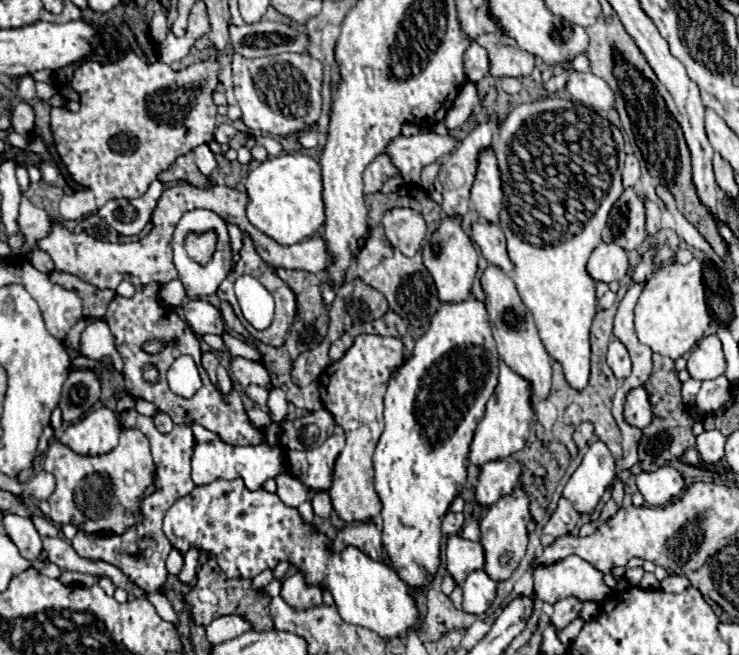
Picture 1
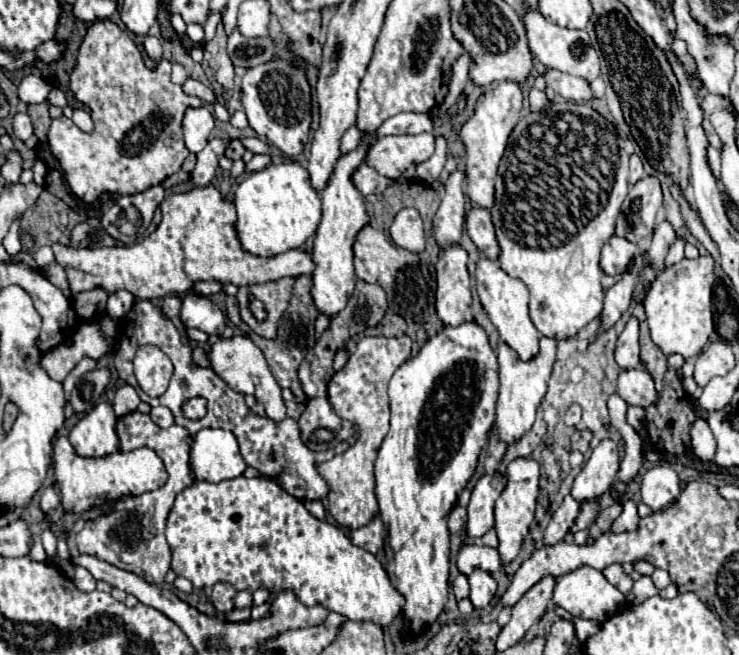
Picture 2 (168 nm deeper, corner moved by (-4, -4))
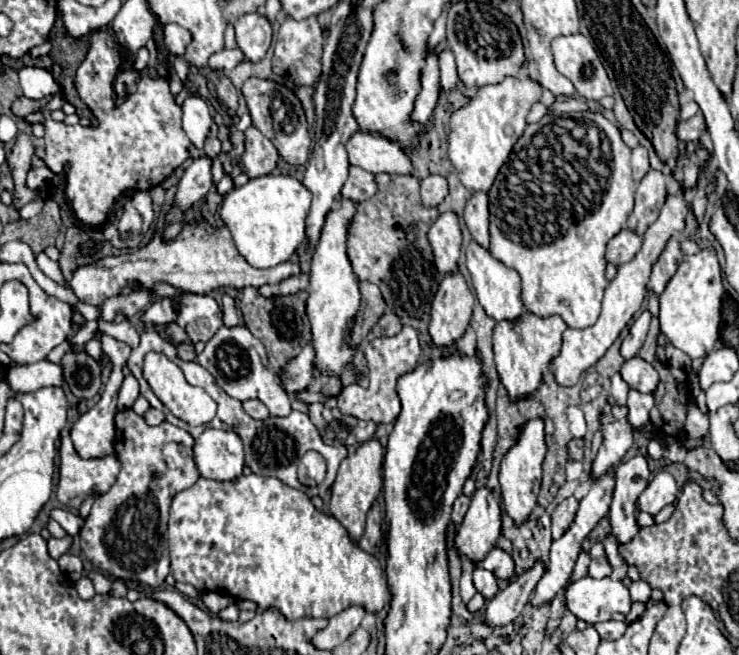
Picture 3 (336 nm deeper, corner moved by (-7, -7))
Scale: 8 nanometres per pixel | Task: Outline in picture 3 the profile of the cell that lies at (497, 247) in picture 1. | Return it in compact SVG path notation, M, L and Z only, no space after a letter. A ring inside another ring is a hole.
M475 192L471 196L471 200L465 206L465 224L473 236L473 240L483 246L489 248L489 208L487 208L487 194L483 192Z

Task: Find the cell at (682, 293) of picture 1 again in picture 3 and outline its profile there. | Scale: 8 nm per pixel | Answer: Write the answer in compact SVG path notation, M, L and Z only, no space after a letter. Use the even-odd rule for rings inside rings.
M701 250L695 256L683 256L675 276L667 282L667 288L659 294L659 324L661 334L675 348L683 350L689 358L705 358L715 342L720 339L721 330L721 268L713 252Z

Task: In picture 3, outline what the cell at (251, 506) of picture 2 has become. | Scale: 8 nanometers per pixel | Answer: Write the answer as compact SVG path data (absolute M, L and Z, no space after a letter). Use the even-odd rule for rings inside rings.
M249 474L249 476L239 476L231 482L217 482L217 480L205 480L199 478L191 488L179 492L173 498L171 504L171 522L169 522L169 552L171 552L171 574L175 576L177 582L187 582L191 586L195 586L201 594L203 592L227 592L231 598L243 598L243 600L253 600L259 604L261 610L267 610L271 606L279 608L281 614L289 620L297 620L303 616L311 616L311 618L331 618L351 606L361 606L365 608L365 612L379 612L383 610L389 600L391 600L391 590L387 586L383 568L379 564L379 560L367 552L363 552L355 542L351 542L347 530L333 518L333 516L325 516L323 512L319 512L311 500L295 488L285 486L281 480L277 478L267 478L267 476L257 476L257 474Z

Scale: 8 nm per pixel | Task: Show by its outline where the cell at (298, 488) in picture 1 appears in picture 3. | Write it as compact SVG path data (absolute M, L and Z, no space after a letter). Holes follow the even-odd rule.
M235 326L235 328L221 328L205 346L205 350L197 356L197 362L207 368L217 384L233 398L237 400L249 400L257 398L261 400L271 416L289 416L291 412L291 402L289 394L285 392L283 384L279 384L279 376L275 370L269 368L265 348L259 338L255 338L245 326Z

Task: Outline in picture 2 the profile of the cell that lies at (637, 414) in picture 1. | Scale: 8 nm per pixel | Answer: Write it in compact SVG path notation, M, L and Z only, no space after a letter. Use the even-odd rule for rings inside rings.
M642 367L620 371L618 395L628 405L640 405L646 409L648 405L652 405L656 401L656 389L654 389L652 375Z

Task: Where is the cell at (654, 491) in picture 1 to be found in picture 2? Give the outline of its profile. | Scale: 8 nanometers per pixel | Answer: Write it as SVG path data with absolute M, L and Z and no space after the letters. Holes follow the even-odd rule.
M652 467L642 477L642 501L660 511L680 495L680 479L672 467Z

